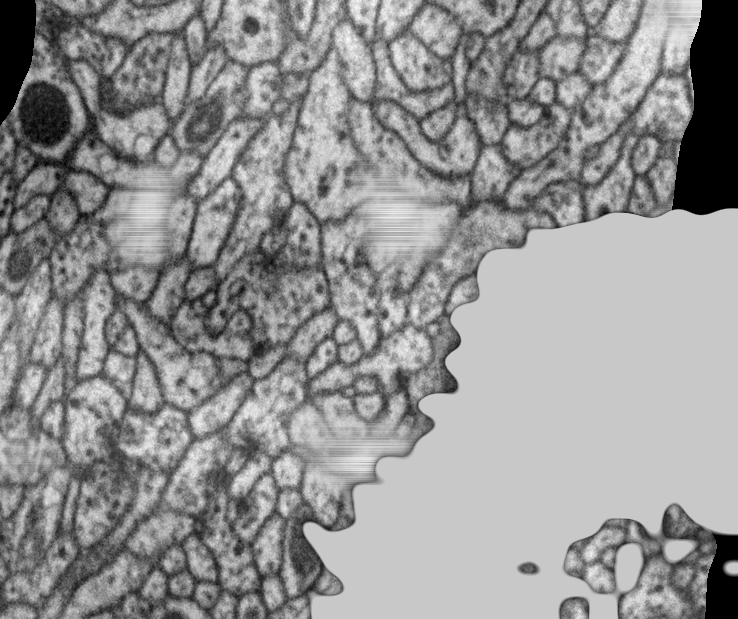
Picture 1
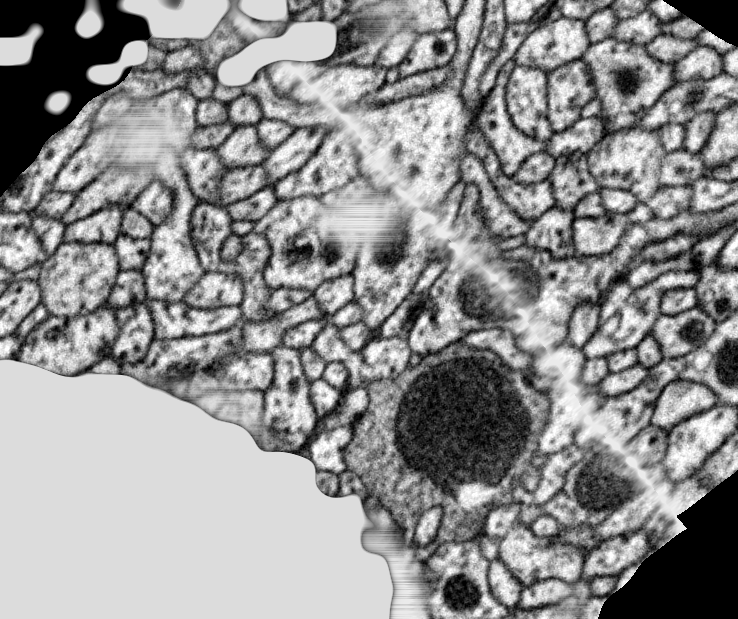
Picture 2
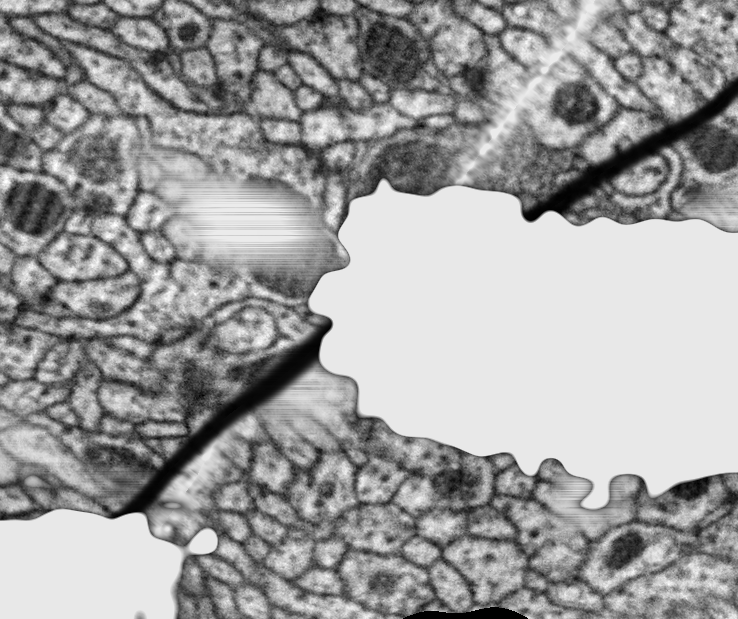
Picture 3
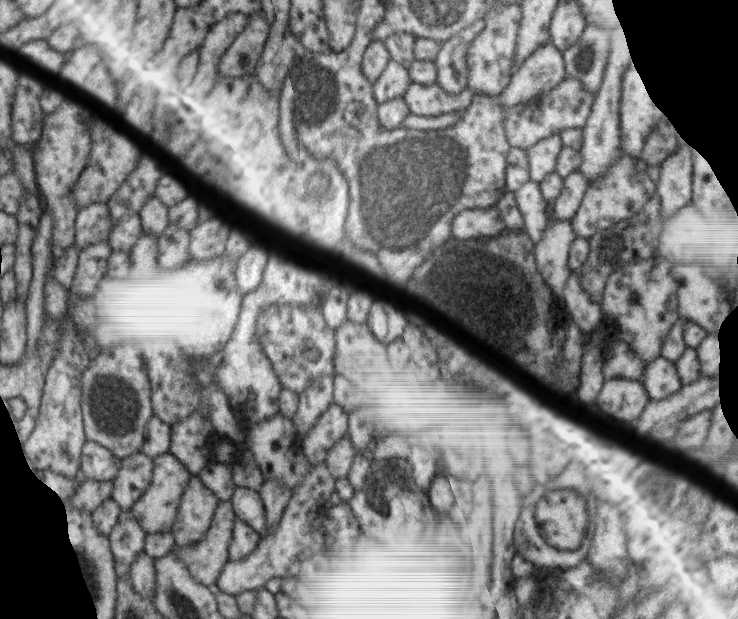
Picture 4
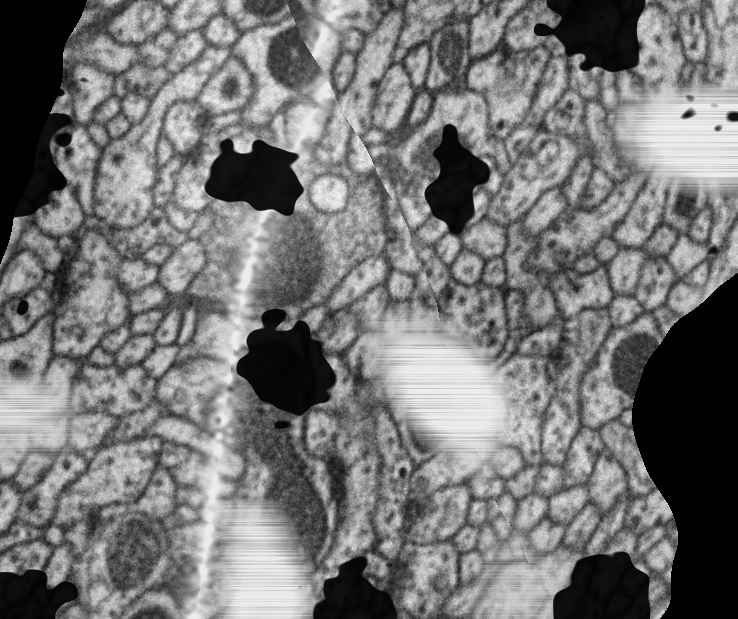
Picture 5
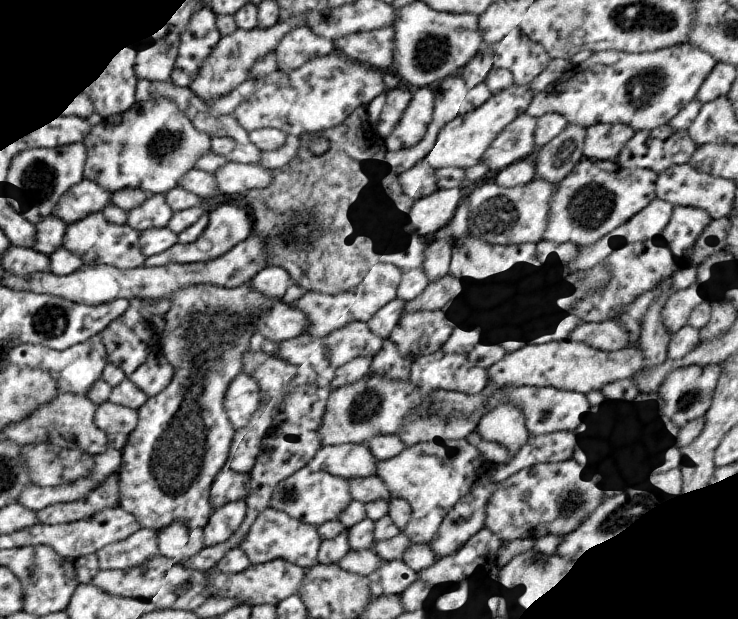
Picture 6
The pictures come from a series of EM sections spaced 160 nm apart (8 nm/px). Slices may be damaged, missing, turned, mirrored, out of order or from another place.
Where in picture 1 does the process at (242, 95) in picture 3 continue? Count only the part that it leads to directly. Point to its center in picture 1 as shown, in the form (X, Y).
(670, 164)

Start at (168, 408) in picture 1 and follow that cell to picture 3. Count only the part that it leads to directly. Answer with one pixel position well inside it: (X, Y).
(519, 482)

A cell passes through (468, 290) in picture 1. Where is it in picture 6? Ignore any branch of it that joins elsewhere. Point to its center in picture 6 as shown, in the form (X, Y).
(229, 226)

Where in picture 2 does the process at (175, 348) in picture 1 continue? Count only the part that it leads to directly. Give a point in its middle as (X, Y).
(170, 268)

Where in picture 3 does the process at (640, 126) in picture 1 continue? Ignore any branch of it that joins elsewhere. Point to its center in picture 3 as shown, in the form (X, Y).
(188, 29)

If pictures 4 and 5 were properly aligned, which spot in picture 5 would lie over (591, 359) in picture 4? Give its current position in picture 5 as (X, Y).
(190, 163)

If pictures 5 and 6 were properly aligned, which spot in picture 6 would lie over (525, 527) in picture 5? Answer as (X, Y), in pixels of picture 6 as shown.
(393, 583)

